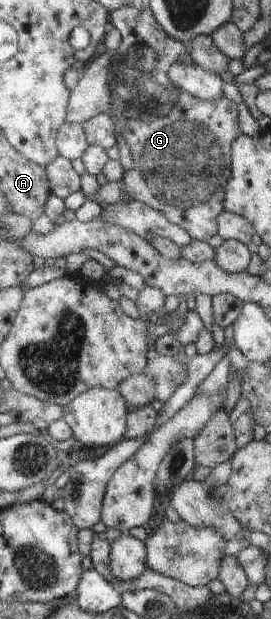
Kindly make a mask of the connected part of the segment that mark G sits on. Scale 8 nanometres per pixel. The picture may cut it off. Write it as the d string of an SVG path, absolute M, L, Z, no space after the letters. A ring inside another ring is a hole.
M178 90L177 100L164 115L148 113L144 119L126 117L121 137L131 153L131 167L122 174L118 185L129 198L159 211L170 223L186 231L192 240L207 242L217 233L216 218L220 211L224 186L230 175L231 143L241 134L236 104L224 96L201 100Z

